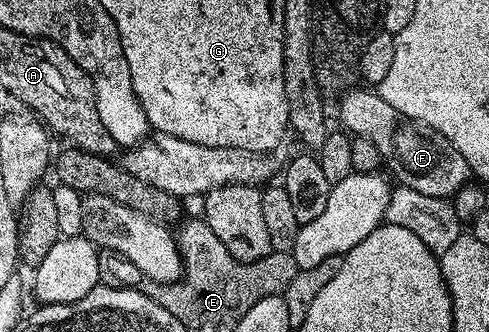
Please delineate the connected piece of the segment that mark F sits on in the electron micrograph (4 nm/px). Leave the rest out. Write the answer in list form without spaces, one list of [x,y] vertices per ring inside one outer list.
[[[369,88],[349,90],[347,93],[340,95],[339,102],[341,102],[341,122],[346,126],[342,127],[350,135],[371,140],[371,144],[375,144],[375,148],[379,148],[382,163],[393,169],[394,175],[392,174],[392,177],[394,179],[397,177],[396,181],[400,185],[414,189],[426,196],[448,200],[452,199],[454,194],[465,189],[471,178],[469,165],[467,160],[463,160],[463,152],[459,152],[459,148],[455,148],[451,144],[451,140],[447,140],[447,136],[435,132],[435,128],[431,128],[419,120],[403,116],[395,108],[391,108],[391,104],[387,104],[387,100],[383,100],[383,96],[379,92],[374,92]]]

